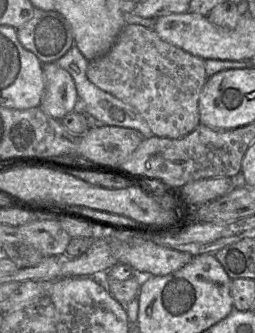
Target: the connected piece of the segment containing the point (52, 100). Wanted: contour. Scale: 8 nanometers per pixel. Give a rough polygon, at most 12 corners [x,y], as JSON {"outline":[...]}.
{"outline":[[43,64],[41,108],[61,120],[79,108],[71,75]]}

